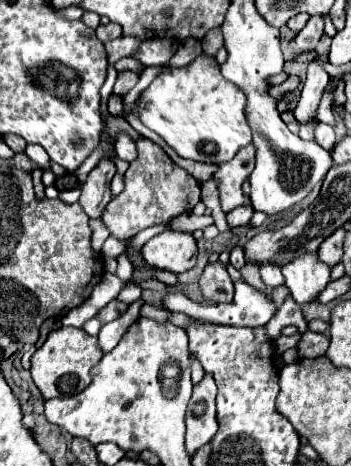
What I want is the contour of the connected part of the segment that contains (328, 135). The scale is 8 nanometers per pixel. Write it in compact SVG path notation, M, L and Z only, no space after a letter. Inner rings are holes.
M319 123L317 129L315 129L315 141L323 149L333 149L333 145L335 145L335 131L333 131L333 127L325 125L325 123Z

